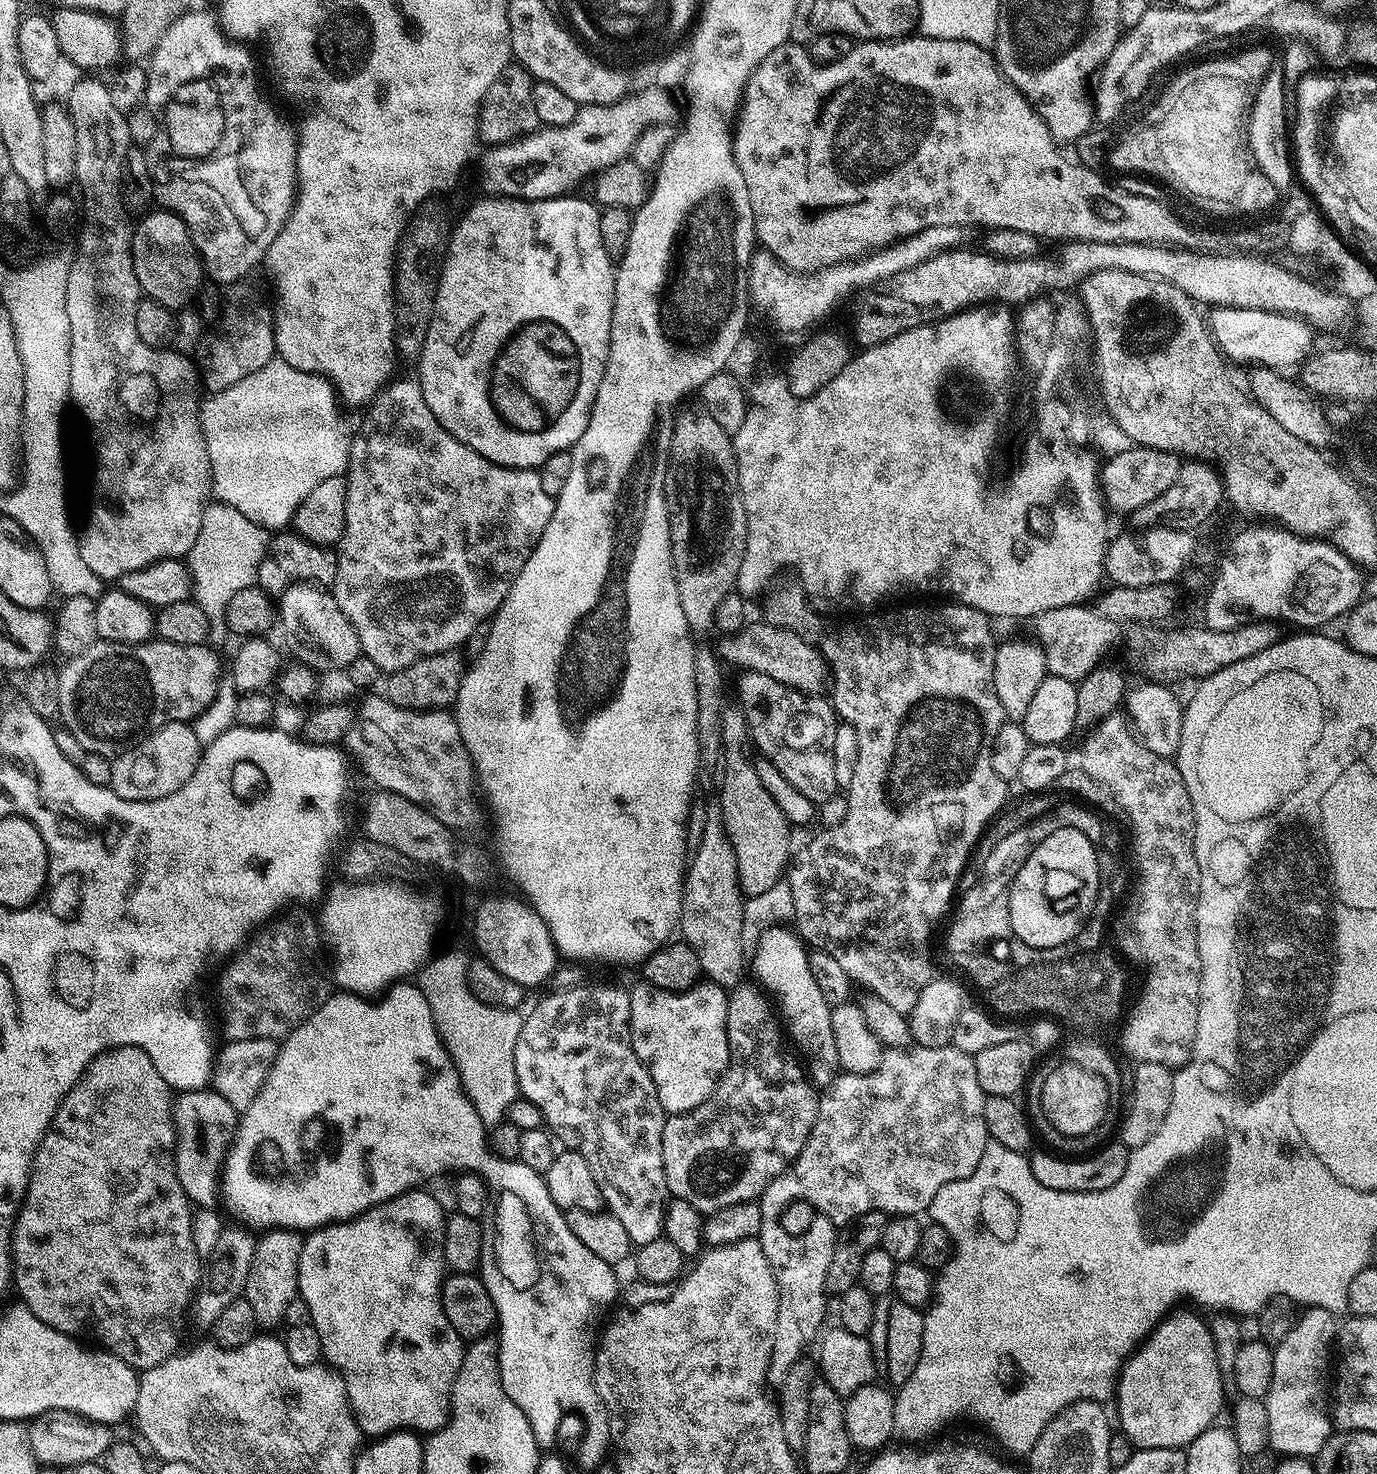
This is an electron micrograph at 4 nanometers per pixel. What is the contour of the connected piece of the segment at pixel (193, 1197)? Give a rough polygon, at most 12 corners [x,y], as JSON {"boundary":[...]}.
{"boundary":[[215,1090],[180,1092],[176,1169],[197,1209],[215,1209],[238,1113]]}

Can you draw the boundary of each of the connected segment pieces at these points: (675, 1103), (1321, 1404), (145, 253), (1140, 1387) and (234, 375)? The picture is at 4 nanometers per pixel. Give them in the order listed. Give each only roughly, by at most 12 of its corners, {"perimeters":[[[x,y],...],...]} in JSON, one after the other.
{"perimeters":[[[728,992],[628,997],[665,1113],[705,1104],[730,1063]],[[1305,1309],[1275,1345],[1269,1449],[1314,1458],[1334,1432],[1335,1313]],[[149,211],[132,233],[140,291],[176,310],[202,265],[186,226]],[[1173,1311],[1124,1362],[1119,1431],[1187,1449],[1226,1389],[1205,1317]],[[251,279],[227,285],[199,349],[217,394],[277,355],[271,303]]]}

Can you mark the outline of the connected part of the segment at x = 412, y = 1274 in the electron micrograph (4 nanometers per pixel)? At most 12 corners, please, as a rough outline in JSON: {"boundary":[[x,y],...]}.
{"boundary":[[428,1192],[313,1228],[298,1296],[361,1433],[448,1422]]}

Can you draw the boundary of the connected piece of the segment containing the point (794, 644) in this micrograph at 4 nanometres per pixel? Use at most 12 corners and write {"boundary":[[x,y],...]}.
{"boundary":[[751,621],[721,637],[717,659],[808,695],[826,665],[800,636]]}

